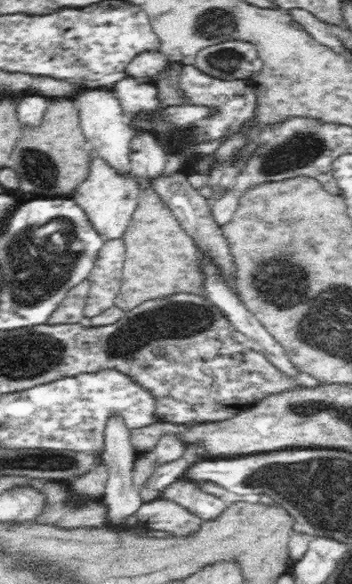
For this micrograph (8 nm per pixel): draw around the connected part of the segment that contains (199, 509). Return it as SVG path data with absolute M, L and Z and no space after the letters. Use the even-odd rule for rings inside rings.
M181 478L177 482L173 482L171 486L167 486L167 490L163 490L159 498L171 500L171 502L187 508L191 514L203 518L205 522L217 520L229 508L221 500L221 496L207 494L199 488L197 482L187 482Z

